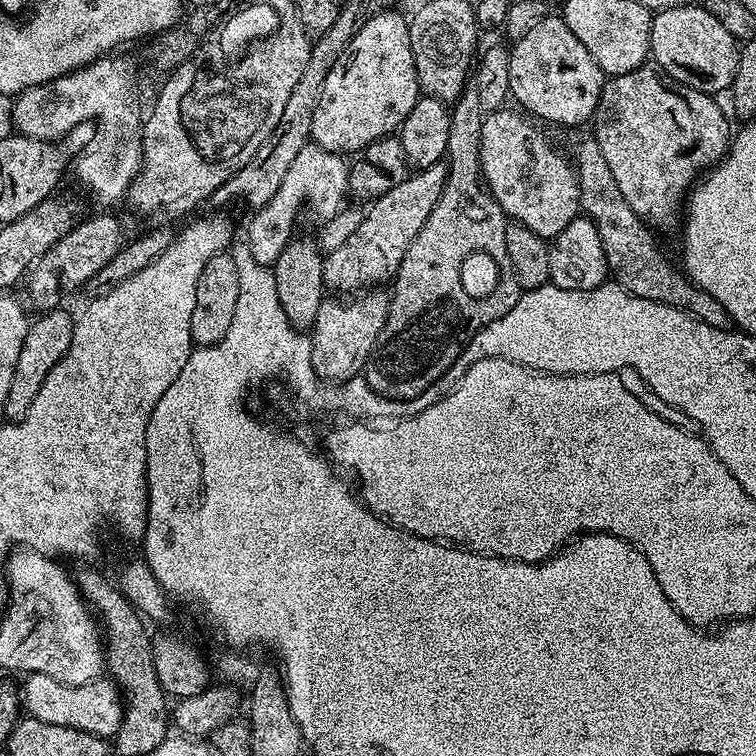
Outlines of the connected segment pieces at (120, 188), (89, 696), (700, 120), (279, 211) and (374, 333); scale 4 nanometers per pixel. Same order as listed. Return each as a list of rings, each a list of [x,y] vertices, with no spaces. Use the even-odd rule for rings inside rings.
[[[101,58],[68,76],[51,80],[49,84],[29,88],[17,97],[13,105],[15,127],[25,136],[49,142],[65,137],[80,124],[95,121],[98,133],[94,147],[78,158],[83,157],[76,166],[76,172],[104,206],[123,201],[144,166],[142,112],[140,116],[140,104],[132,93],[136,84],[128,80],[128,68],[122,61],[110,59]]]
[[[37,672],[31,673],[25,680],[28,681],[22,684],[22,704],[29,717],[56,726],[74,727],[105,738],[115,737],[120,729],[125,705],[122,703],[121,689],[111,679],[93,680],[91,684],[77,688]]]
[[[655,66],[635,68],[630,74],[611,77],[605,83],[596,107],[594,135],[606,166],[610,166],[610,174],[614,174],[614,182],[618,182],[618,190],[622,190],[626,202],[649,225],[679,221],[686,197],[698,177],[724,159],[730,147],[728,120],[712,100],[715,99],[709,93],[694,90]]]
[[[315,142],[304,145],[304,149],[290,162],[290,170],[286,170],[286,178],[282,178],[282,186],[278,186],[278,194],[264,208],[255,213],[252,225],[248,228],[247,247],[252,250],[252,257],[259,264],[272,266],[278,254],[282,254],[284,247],[288,245],[294,233],[297,231],[296,219],[300,216],[300,211],[304,208],[304,203],[308,200],[308,195],[315,188],[336,188],[340,196],[347,197],[348,190],[348,169],[349,161],[341,158],[335,152],[328,152],[325,148],[320,148]]]
[[[365,290],[351,298],[324,298],[310,327],[312,358],[342,358],[342,364],[356,364],[363,369],[388,321],[390,296],[380,291],[384,290]]]

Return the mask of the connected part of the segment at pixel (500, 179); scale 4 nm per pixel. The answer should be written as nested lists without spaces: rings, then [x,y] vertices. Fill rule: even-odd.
[[[504,106],[497,112],[489,112],[482,120],[480,131],[480,174],[484,177],[487,191],[502,206],[505,216],[515,223],[524,224],[534,234],[543,238],[555,238],[570,226],[570,222],[581,215],[580,177],[576,174],[573,161],[552,145],[552,140],[539,128],[531,115],[523,111],[511,112]]]

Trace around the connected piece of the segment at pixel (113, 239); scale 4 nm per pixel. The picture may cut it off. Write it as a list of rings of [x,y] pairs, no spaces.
[[[94,216],[79,221],[75,227],[63,236],[28,269],[26,285],[28,296],[40,307],[40,310],[55,309],[61,302],[60,292],[68,292],[87,280],[103,273],[109,260],[125,245],[124,228],[121,222],[112,216]]]

